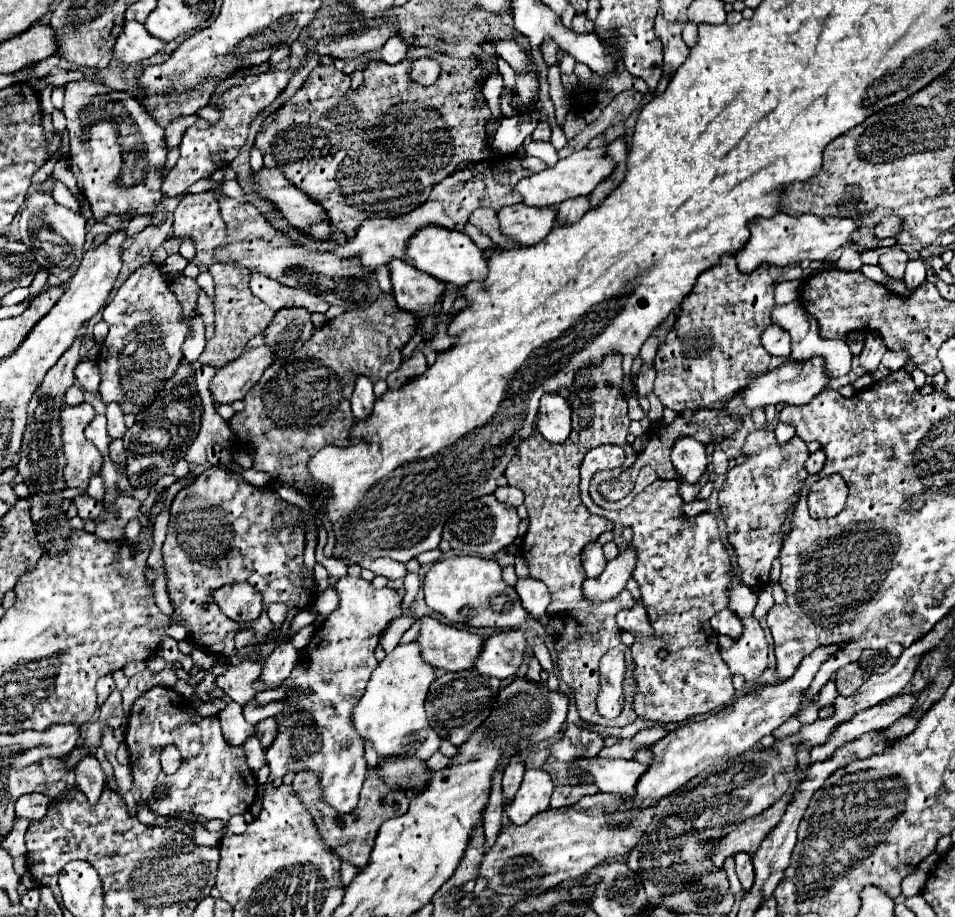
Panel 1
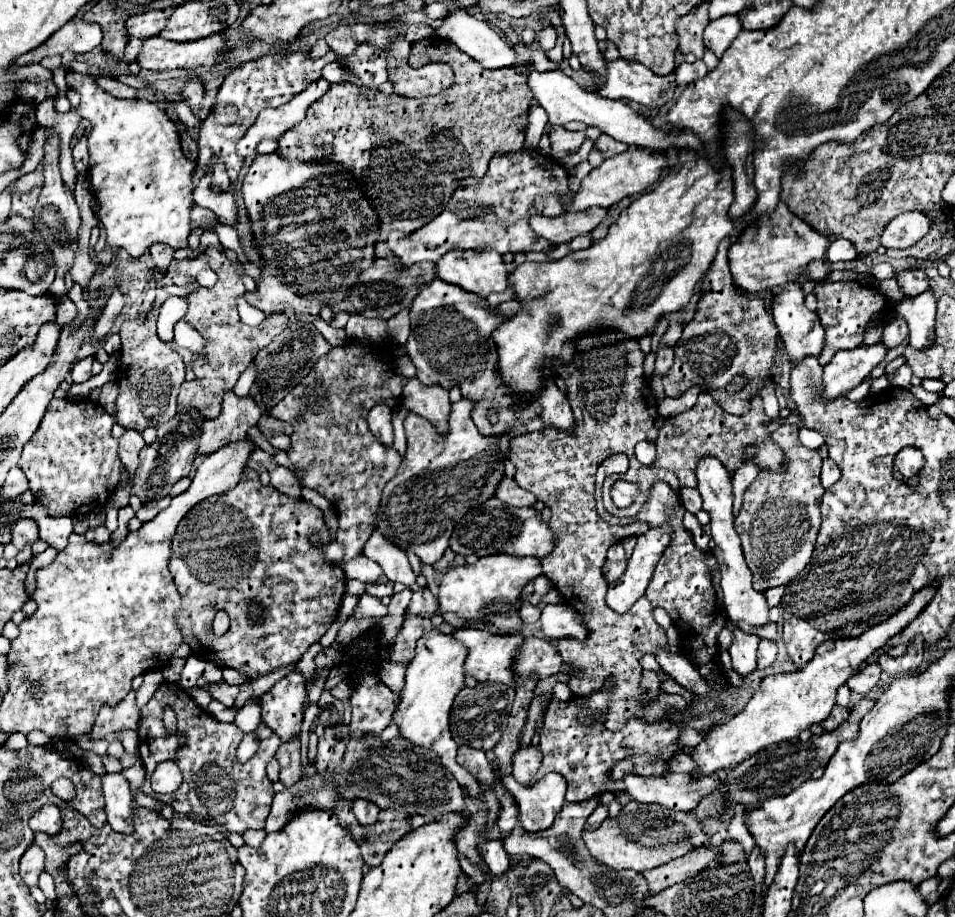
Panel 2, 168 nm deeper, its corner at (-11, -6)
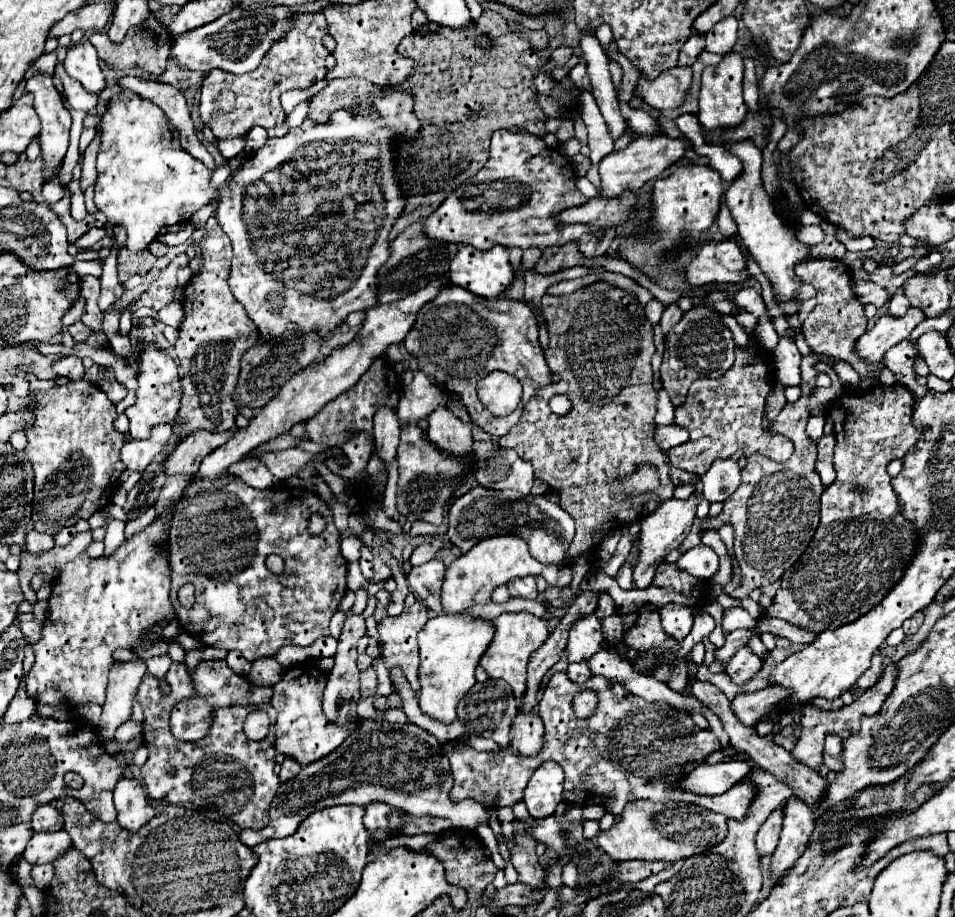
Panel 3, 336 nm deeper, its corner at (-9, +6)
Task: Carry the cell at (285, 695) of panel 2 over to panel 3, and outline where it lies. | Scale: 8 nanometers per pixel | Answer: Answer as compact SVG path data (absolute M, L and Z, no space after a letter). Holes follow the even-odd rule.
M307 668L301 672L297 682L301 682L301 684L275 684L273 686L275 696L271 696L271 706L279 714L277 722L275 722L277 750L283 752L285 756L295 758L301 766L305 766L305 764L311 764L311 762L327 756L329 752L333 752L357 728L357 724L353 724L349 728L329 726L329 722L321 710L323 690L327 684L325 672L321 672L319 668Z

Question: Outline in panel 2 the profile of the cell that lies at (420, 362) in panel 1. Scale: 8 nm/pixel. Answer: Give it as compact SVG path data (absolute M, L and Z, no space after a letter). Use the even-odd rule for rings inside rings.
M411 378L405 384L401 402L411 412L427 418L439 434L449 432L449 414L451 414L451 402L449 392L441 386L425 386L417 378Z

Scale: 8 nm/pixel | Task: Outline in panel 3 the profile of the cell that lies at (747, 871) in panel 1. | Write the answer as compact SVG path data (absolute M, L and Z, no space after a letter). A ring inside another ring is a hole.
M777 808L771 812L771 816L759 828L757 842L755 842L759 856L767 856L775 850L775 846L779 842L779 834L781 834L781 822L783 822L783 810Z

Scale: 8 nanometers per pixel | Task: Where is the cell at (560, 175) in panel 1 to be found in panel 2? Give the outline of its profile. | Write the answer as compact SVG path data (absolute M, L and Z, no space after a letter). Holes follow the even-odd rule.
M639 148L633 152L621 152L621 154L605 160L599 168L595 168L583 180L581 190L573 196L573 202L569 202L567 210L579 212L579 210L587 210L593 206L609 208L627 196L633 196L637 192L647 190L651 184L655 184L659 180L665 166L667 166L667 158L663 152L653 152L653 150L645 150L645 148Z

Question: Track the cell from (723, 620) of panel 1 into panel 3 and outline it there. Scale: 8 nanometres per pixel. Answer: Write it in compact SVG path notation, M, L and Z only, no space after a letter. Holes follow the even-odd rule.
M741 646L741 648L731 656L731 660L727 662L725 672L731 676L731 680L733 680L735 684L743 684L743 682L747 682L747 680L761 668L761 664L763 664L763 660L761 660L757 654L753 654L753 652L747 650L745 646Z

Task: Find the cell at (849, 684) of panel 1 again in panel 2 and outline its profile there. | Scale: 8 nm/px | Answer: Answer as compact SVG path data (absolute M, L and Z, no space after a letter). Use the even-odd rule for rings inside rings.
M869 662L863 670L859 670L859 674L849 678L847 686L849 686L849 690L865 696L879 684L879 674L881 674L881 666L877 662Z

